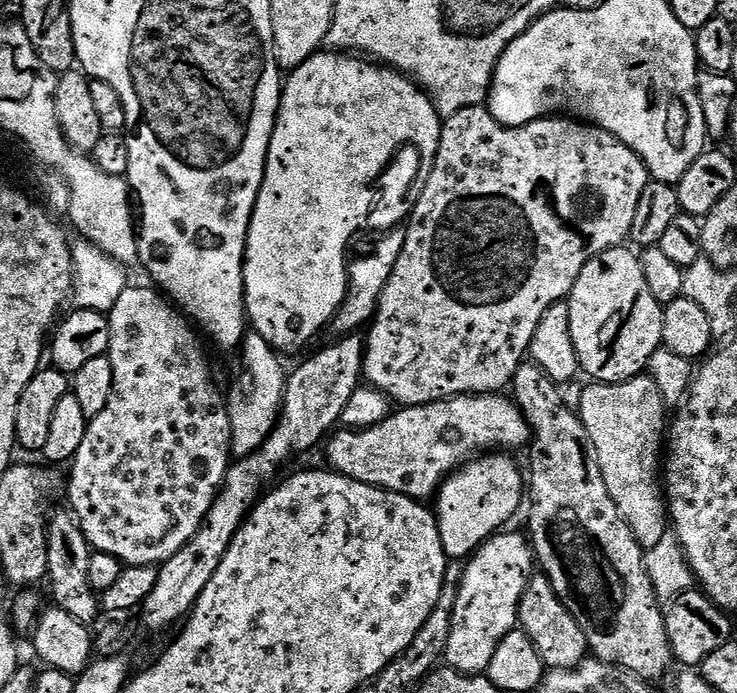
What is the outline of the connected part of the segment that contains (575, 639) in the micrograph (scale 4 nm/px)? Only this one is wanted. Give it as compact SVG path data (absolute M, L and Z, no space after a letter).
M543 574L533 575L528 581L518 610L518 628L528 635L530 642L534 642L534 650L538 650L545 669L573 668L589 655L582 626L574 622L574 614L566 610L566 606L560 601L558 594L554 594L554 588Z

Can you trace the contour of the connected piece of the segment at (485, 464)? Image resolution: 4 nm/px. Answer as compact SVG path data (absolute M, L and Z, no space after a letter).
M480 454L444 478L434 497L434 511L442 550L449 561L460 562L497 535L526 500L526 476L508 454Z

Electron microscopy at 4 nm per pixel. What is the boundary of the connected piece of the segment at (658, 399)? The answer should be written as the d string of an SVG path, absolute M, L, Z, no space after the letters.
M641 374L617 384L592 382L589 385L589 388L580 396L578 415L586 426L586 434L590 434L590 442L594 442L594 454L598 454L602 482L606 482L606 490L614 506L618 506L618 514L622 514L626 526L630 526L640 547L647 550L658 546L658 542L662 542L662 538L670 532L666 492L662 487L662 449L666 444L666 420L664 424L666 405L658 390L658 384L651 376Z

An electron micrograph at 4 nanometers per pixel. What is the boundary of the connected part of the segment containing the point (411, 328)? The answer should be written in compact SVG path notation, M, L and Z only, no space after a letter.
M484 106L463 108L447 117L440 130L438 154L434 158L430 178L422 190L422 198L418 198L406 221L406 246L402 246L402 254L398 254L394 274L390 274L390 282L386 282L386 290L382 290L376 315L372 317L366 332L363 379L400 408L433 404L453 396L503 393L511 385L518 366L525 363L528 347L542 314L546 314L546 310L550 310L550 306L559 300L567 300L586 262L606 250L621 247L631 237L638 198L642 198L642 190L646 190L649 179L647 166L640 161L638 154L634 154L634 150L627 148L603 128L575 118L545 118L517 128L508 128L499 124Z

